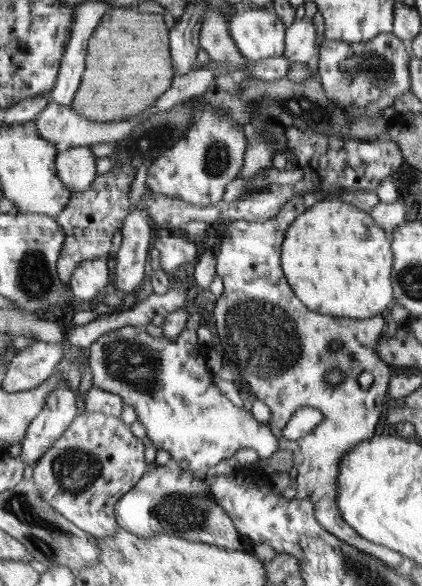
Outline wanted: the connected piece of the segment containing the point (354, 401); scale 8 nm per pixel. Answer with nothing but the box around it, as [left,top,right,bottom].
[214,196,403,569]

